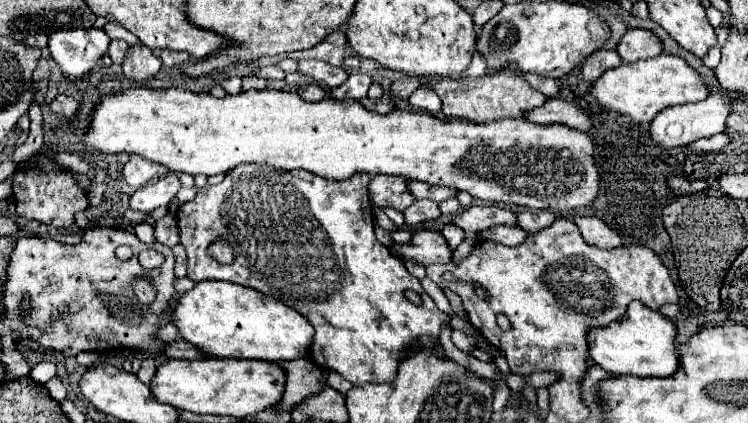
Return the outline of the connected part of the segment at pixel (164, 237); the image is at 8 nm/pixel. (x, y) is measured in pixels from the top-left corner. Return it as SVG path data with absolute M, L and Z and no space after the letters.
M170 213L156 221L154 231L156 231L156 241L160 241L168 247L174 247L174 245L180 243L180 227L178 227L176 217L170 215Z

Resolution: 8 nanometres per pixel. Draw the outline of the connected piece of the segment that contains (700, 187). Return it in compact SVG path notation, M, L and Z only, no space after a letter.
M668 175L668 187L676 197L680 197L680 195L704 191L710 187L710 183L706 179L688 179L688 177L680 177L680 175Z

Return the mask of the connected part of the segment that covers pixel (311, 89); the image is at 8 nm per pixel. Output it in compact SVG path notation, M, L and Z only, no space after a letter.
M308 85L308 87L300 87L300 89L298 89L298 95L300 95L304 101L320 101L320 99L324 99L328 93L326 93L320 85Z

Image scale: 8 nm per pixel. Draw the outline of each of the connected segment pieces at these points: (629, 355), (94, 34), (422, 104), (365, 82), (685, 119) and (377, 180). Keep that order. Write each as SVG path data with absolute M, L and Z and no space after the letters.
M632 301L624 319L610 323L608 329L592 329L588 335L590 359L612 375L636 377L668 377L680 367L680 353L676 349L678 327L660 311Z
M70 29L50 35L48 51L64 77L86 77L108 51L110 37L104 29Z
M418 87L418 89L410 95L408 101L410 101L410 105L412 105L414 109L420 109L420 111L426 111L426 113L432 113L432 115L436 115L436 113L440 111L440 107L442 107L438 95L436 95L430 87Z
M352 73L340 87L330 91L330 97L334 101L360 101L366 97L368 87L372 83L372 77L366 73Z
M728 93L710 95L708 99L694 105L676 105L676 107L668 107L666 111L660 111L650 123L652 141L664 149L672 149L672 147L684 147L702 137L712 137L716 133L722 133L726 115L730 113L730 99L732 95Z
M376 175L372 177L368 191L376 207L394 207L404 211L414 201L408 189L408 181L400 175Z

